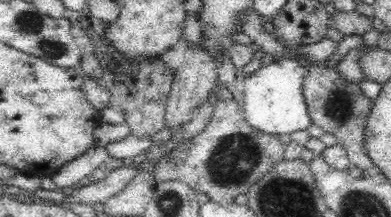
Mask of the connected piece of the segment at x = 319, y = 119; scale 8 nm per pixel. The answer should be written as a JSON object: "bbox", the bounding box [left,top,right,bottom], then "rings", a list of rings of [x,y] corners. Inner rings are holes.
{"bbox":[303,60,374,172],"rings":[[[342,60],[335,66],[328,67],[324,61],[306,70],[306,76],[303,78],[303,97],[307,104],[307,111],[311,123],[338,139],[338,144],[347,152],[352,164],[358,166],[360,170],[374,172],[374,163],[364,150],[367,118],[372,110],[373,100],[364,94],[360,82],[350,82],[341,76],[337,69],[340,62]]]}

